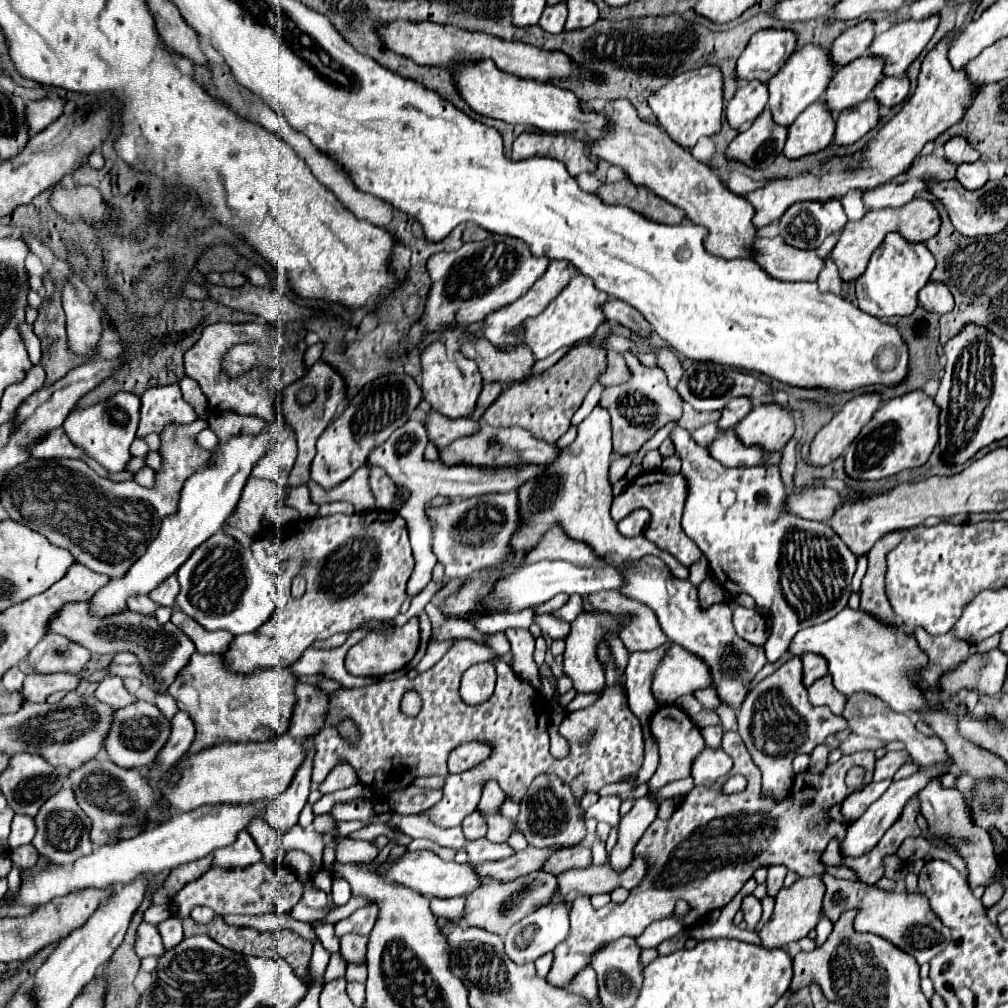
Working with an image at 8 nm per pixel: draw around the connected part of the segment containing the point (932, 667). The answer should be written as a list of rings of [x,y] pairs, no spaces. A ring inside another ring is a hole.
[[[916,628],[914,634],[918,646],[930,656],[928,666],[922,670],[922,678],[929,687],[936,690],[940,690],[940,678],[944,674],[956,670],[956,666],[960,666],[964,658],[972,656],[972,644],[952,638],[952,632],[944,636],[932,636],[924,628]]]

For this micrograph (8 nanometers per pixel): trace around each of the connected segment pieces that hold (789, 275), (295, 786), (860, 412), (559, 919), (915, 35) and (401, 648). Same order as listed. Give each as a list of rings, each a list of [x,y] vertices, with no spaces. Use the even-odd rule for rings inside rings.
[[[778,221],[759,229],[754,250],[756,262],[778,280],[788,282],[816,282],[826,260],[816,254],[816,250],[796,250],[788,246],[778,235]]]
[[[316,734],[302,738],[306,756],[304,762],[300,764],[300,770],[296,770],[296,778],[288,786],[284,794],[280,794],[266,810],[264,820],[276,830],[276,832],[286,832],[298,822],[298,814],[306,804],[306,798],[310,794],[310,776],[312,776],[312,762],[314,762],[314,740]]]
[[[880,392],[858,394],[852,400],[848,400],[812,440],[808,462],[822,466],[842,456],[846,446],[860,434],[866,422],[872,420],[880,404],[882,404]]]
[[[564,900],[550,902],[550,904],[542,906],[542,908],[538,908],[536,912],[528,914],[518,924],[514,924],[510,928],[510,932],[506,934],[506,938],[504,938],[506,954],[516,964],[526,964],[526,962],[534,962],[536,958],[540,958],[546,952],[552,952],[570,934],[570,918],[568,918],[568,914],[570,914],[570,908],[568,908],[568,904]]]
[[[934,14],[924,20],[902,20],[878,34],[870,46],[870,52],[878,58],[884,58],[884,74],[902,76],[926,48],[938,24],[940,16]]]
[[[410,618],[404,626],[392,630],[390,634],[368,634],[364,640],[354,644],[345,657],[345,668],[354,676],[372,676],[380,678],[392,672],[402,670],[416,654],[420,644],[420,628],[418,618]]]

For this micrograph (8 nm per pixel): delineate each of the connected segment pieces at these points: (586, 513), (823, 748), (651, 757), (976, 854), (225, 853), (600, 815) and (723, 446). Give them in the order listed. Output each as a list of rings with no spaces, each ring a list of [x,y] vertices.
[[[596,406],[588,418],[584,418],[578,424],[578,436],[576,440],[566,446],[556,458],[548,470],[546,476],[538,476],[532,482],[526,482],[520,486],[520,512],[524,518],[524,528],[516,534],[514,546],[520,554],[524,554],[534,542],[540,540],[540,536],[554,524],[560,522],[562,528],[576,540],[588,542],[596,554],[604,556],[606,560],[614,564],[630,564],[634,560],[640,560],[644,554],[654,554],[666,562],[666,566],[672,570],[676,578],[688,578],[688,568],[682,566],[672,554],[660,550],[654,542],[648,542],[642,534],[636,538],[624,538],[616,522],[612,522],[610,516],[610,504],[612,504],[612,482],[610,482],[610,456],[612,456],[612,432],[610,432],[610,418],[608,410],[602,406]]]
[[[820,744],[820,746],[810,754],[810,758],[812,758],[812,760],[810,760],[810,770],[812,770],[812,772],[820,772],[820,770],[826,768],[826,764],[828,764],[828,762],[826,762],[826,756],[828,756],[828,752],[830,752],[828,746],[826,746],[826,744]]]
[[[652,736],[646,738],[646,752],[644,752],[644,764],[640,768],[640,772],[636,774],[634,778],[634,784],[642,784],[646,782],[654,772],[656,772],[656,766],[658,766],[658,746],[654,742]]]
[[[936,778],[936,782],[930,782],[924,790],[920,790],[918,798],[920,798],[922,814],[930,824],[932,836],[942,838],[942,834],[944,834],[946,842],[958,846],[960,856],[968,864],[970,886],[976,888],[976,886],[988,886],[988,884],[996,882],[1000,878],[1000,862],[996,862],[994,846],[992,846],[988,832],[972,822],[972,810],[968,810],[968,802],[966,802],[964,794],[956,788],[944,788],[940,778]]]
[[[244,830],[240,836],[236,836],[236,842],[232,842],[232,846],[224,846],[214,852],[214,868],[244,868],[260,860],[262,852],[258,850],[252,836]]]
[[[606,796],[600,798],[594,806],[590,806],[584,812],[584,820],[596,818],[598,822],[608,822],[612,828],[618,828],[622,816],[620,816],[620,798],[616,796]]]
[[[732,430],[718,436],[710,446],[710,456],[720,460],[728,468],[742,468],[742,466],[778,466],[782,460],[782,452],[764,454],[760,446],[744,446]]]

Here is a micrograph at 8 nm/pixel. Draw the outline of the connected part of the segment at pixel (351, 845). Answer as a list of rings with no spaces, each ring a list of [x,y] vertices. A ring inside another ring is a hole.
[[[337,837],[336,860],[340,863],[371,862],[379,853],[376,846],[369,841]]]

